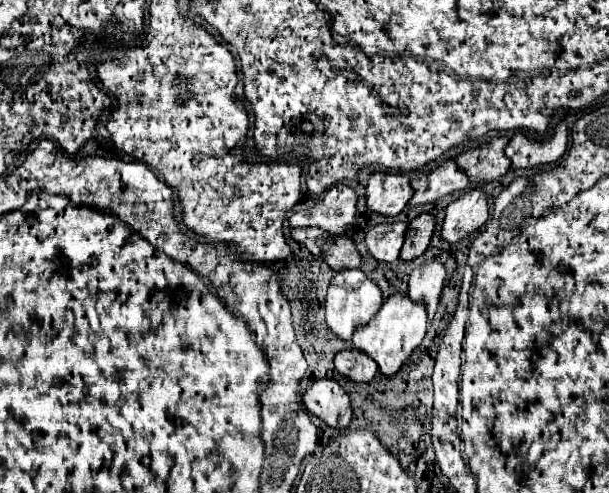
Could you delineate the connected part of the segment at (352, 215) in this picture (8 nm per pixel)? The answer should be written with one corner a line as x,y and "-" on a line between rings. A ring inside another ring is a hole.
337,183
329,191
325,191
323,201
319,201
311,209
311,213
293,213
289,217
289,227
291,229
319,227
329,233
347,233
357,225
355,205
357,205
355,189

